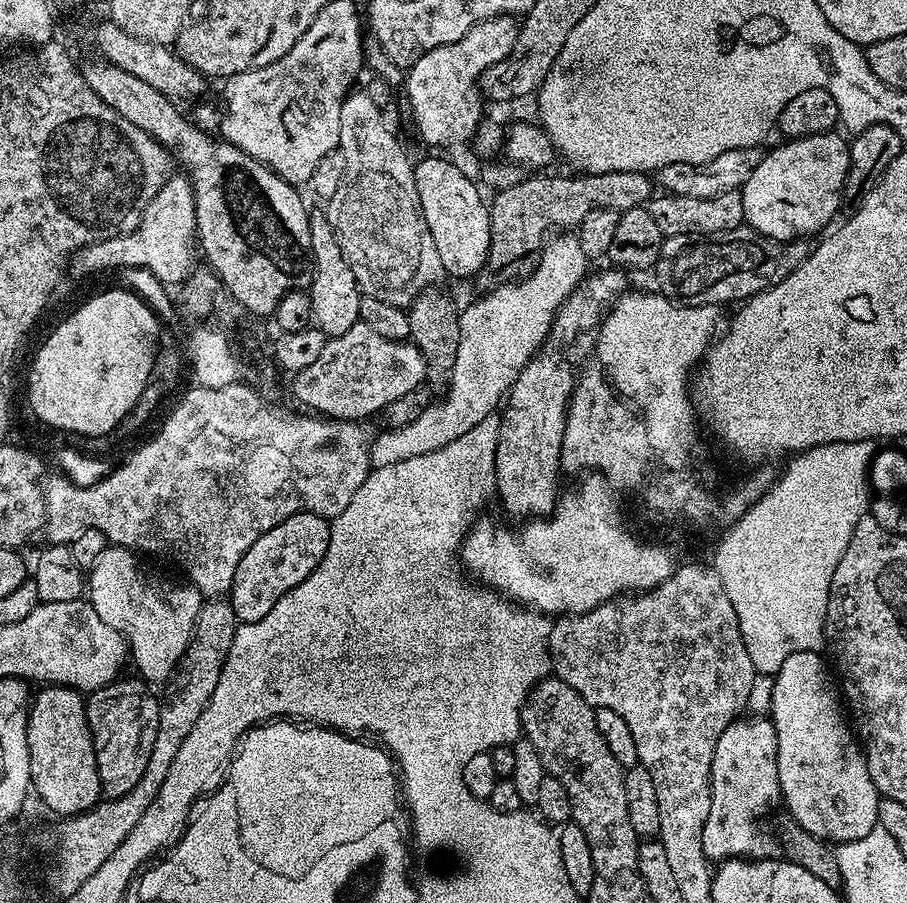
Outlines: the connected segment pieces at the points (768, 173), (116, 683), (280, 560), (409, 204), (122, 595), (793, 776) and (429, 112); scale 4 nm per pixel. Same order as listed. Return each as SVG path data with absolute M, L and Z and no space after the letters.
M835 131L800 140L780 142L772 153L761 155L754 174L744 183L744 219L753 224L759 235L769 240L791 242L811 237L811 232L824 228L832 215L842 208L844 179L848 173L849 141Z
M117 678L98 691L87 693L84 706L84 718L92 736L102 792L109 800L122 798L122 794L134 790L138 778L142 778L154 746L160 717L160 700L152 697L153 689L143 679L124 679Z
M296 512L286 522L278 522L274 530L266 530L238 562L232 579L230 603L240 624L258 622L294 586L298 586L322 562L330 542L330 524L313 512Z
M360 90L360 92L353 91L344 100L344 105L340 111L341 118L341 136L339 147L346 154L346 174L342 178L342 186L338 186L338 190L327 201L328 208L326 207L326 215L330 226L336 232L336 241L342 250L342 254L346 258L346 262L350 266L350 270L354 274L356 284L360 287L361 293L370 298L378 298L378 302L386 302L395 308L407 309L412 301L417 299L432 283L435 282L439 276L442 276L442 269L440 266L440 259L438 258L438 250L434 246L434 238L430 238L430 226L426 226L426 218L422 210L422 202L418 198L418 186L416 185L416 173L414 171L413 161L408 161L406 153L400 149L398 141L392 137L390 129L384 125L382 117L382 109L374 106L374 102L368 97L367 91Z
M110 546L90 569L86 596L94 610L98 610L98 618L126 637L131 659L136 659L136 668L141 672L137 673L145 681L160 686L171 677L184 657L196 629L202 597L192 584L175 584L172 580L143 572L135 559L137 557L129 549Z
M819 651L795 652L785 658L774 673L776 681L772 684L770 719L776 731L776 765L780 794L783 803L788 803L788 808L792 811L791 819L811 836L825 842L860 840L870 834L872 828L877 827L876 815L882 797L870 778L868 764L864 761L861 745L842 707L837 685L836 688L832 685L832 680L824 669L825 657L820 655Z
M501 14L475 24L458 42L430 50L406 72L408 104L420 136L428 144L456 144L475 133L482 119L482 104L476 101L475 80L487 68L503 65L516 41L517 21Z

